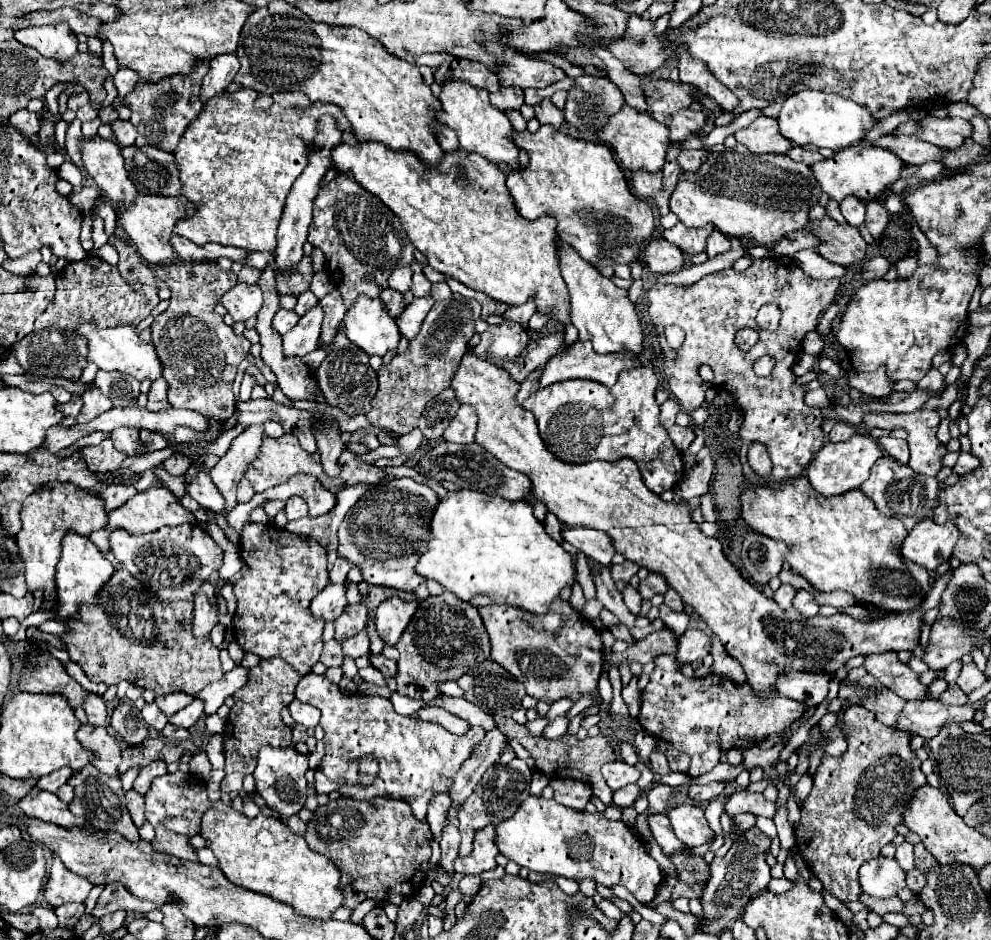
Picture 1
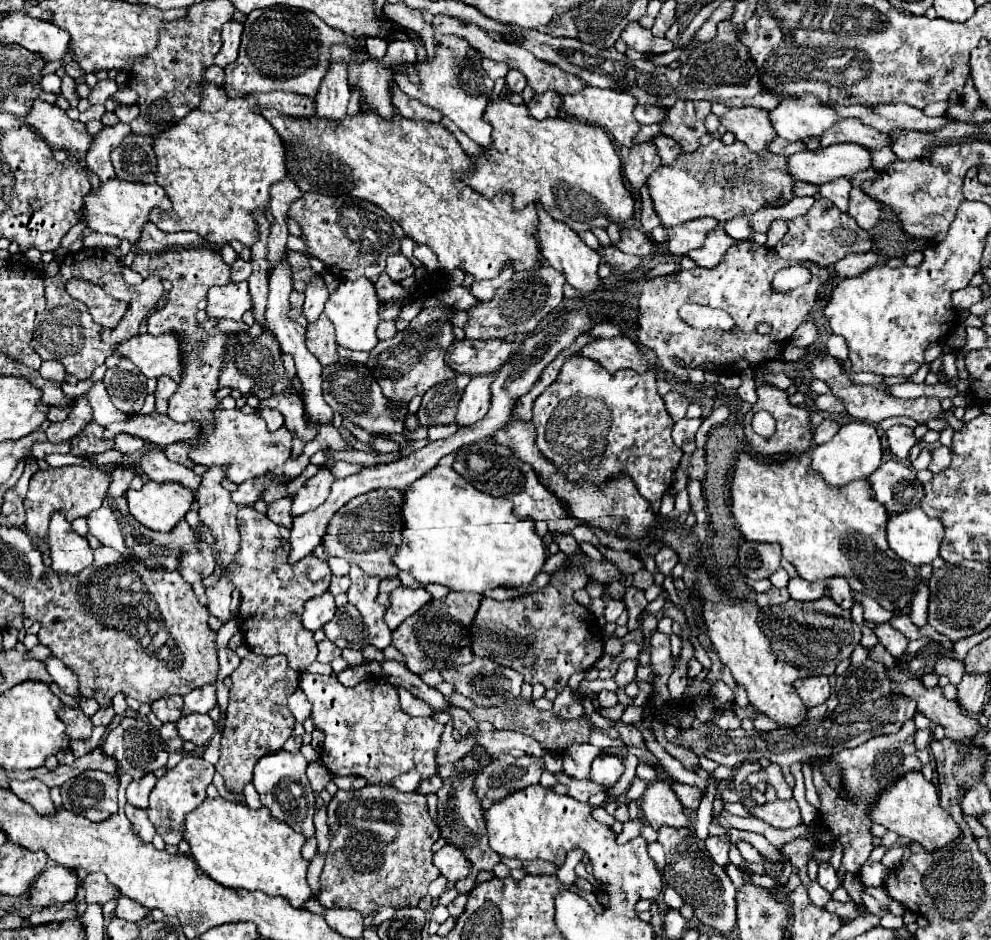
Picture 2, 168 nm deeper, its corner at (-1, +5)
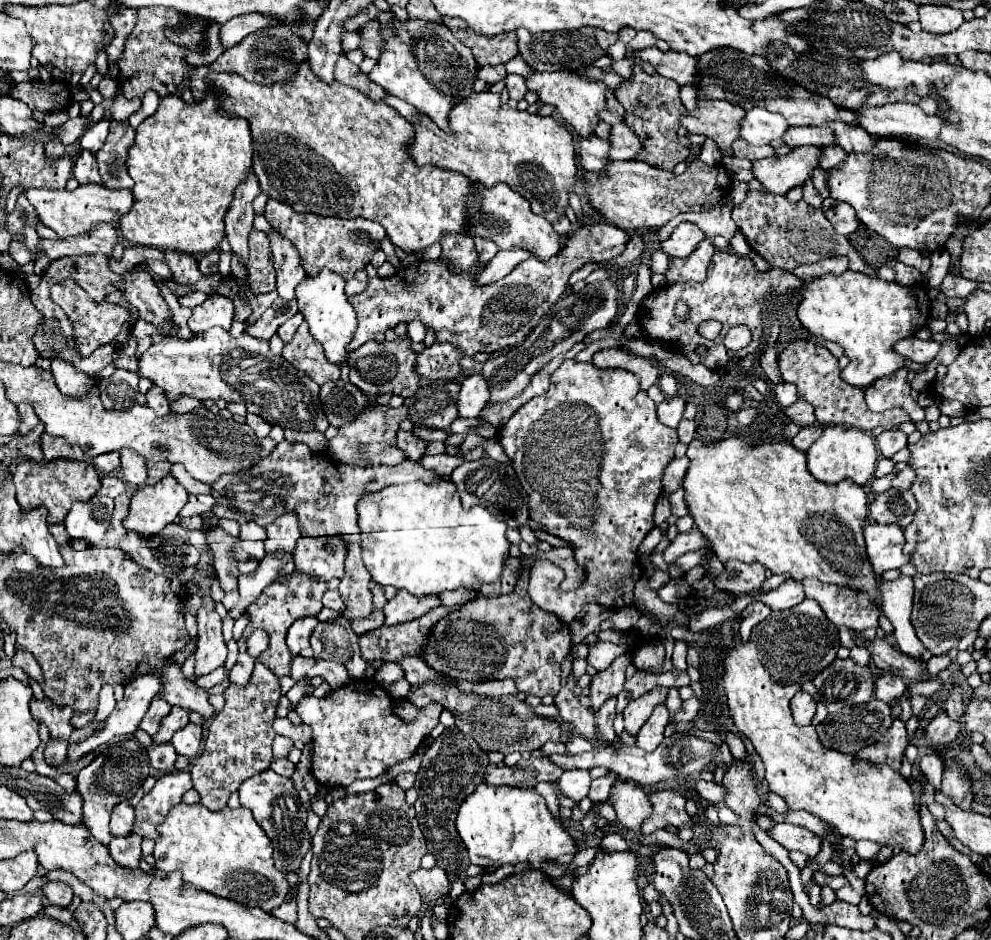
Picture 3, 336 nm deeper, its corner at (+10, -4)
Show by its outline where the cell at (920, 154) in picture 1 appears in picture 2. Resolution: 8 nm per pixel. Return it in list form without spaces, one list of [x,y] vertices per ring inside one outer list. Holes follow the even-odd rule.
[[[844,118],[834,128],[824,132],[820,138],[822,146],[842,144],[842,142],[854,142],[866,148],[890,148],[892,146],[892,138],[888,134],[862,124],[858,118]]]

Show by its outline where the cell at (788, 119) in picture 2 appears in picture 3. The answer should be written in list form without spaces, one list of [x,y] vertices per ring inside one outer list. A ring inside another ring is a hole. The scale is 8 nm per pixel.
[[[749,109],[741,121],[741,137],[751,145],[769,145],[787,129],[787,121],[767,109]]]

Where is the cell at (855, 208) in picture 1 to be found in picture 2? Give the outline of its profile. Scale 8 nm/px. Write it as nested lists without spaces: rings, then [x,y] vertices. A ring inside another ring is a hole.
[[[842,178],[842,180],[832,180],[828,184],[822,184],[820,194],[828,198],[832,204],[836,204],[842,212],[846,212],[848,200],[850,200],[850,188],[852,188],[852,182],[848,178]]]

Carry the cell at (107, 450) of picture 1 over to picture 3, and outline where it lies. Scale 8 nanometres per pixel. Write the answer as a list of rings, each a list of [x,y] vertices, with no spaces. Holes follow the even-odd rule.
[[[41,433],[41,449],[43,449],[43,457],[47,461],[57,459],[57,457],[73,457],[73,459],[83,459],[83,451],[79,449],[79,445],[67,445],[67,441],[63,441],[63,437],[51,437],[47,433]]]

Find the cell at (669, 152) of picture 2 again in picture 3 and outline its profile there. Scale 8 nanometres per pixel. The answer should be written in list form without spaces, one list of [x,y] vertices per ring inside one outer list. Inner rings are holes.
[[[625,123],[611,125],[609,141],[611,141],[611,149],[609,149],[609,159],[611,159],[611,161],[637,157],[637,153],[641,151],[639,139],[635,137],[633,131],[629,131],[629,127],[627,127]]]

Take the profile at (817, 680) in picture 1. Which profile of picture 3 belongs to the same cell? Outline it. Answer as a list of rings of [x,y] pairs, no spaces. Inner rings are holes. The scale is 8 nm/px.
[[[795,693],[791,699],[791,713],[797,725],[809,725],[815,715],[815,699],[809,693]]]

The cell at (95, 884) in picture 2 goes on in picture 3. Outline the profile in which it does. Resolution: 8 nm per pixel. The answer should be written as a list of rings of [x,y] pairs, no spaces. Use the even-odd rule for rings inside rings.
[[[53,881],[53,883],[47,883],[43,889],[43,895],[45,895],[45,899],[49,901],[49,903],[53,903],[53,905],[69,905],[71,903],[71,899],[73,899],[73,891],[71,891],[71,887],[69,885],[65,885],[65,883],[59,883],[59,881]]]

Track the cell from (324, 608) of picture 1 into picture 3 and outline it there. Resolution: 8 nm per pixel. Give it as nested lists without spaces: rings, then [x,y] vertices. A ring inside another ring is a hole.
[[[303,617],[303,619],[297,619],[297,621],[289,627],[287,647],[289,647],[291,655],[299,655],[303,649],[309,647],[311,629],[313,629],[317,623],[319,623],[319,621],[317,621],[315,617]]]

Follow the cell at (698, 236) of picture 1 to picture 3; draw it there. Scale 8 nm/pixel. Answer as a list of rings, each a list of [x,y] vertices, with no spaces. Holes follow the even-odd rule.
[[[681,223],[679,227],[675,227],[673,235],[661,243],[661,249],[669,255],[669,257],[689,257],[697,243],[705,239],[705,233],[695,225],[695,223]]]

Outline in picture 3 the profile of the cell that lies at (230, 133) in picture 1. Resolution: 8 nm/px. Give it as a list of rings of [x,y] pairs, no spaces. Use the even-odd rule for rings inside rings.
[[[167,95],[161,99],[155,115],[147,117],[137,127],[135,143],[127,153],[127,171],[135,181],[131,189],[135,203],[127,215],[119,217],[117,223],[127,241],[161,251],[207,253],[215,251],[223,239],[223,217],[231,205],[233,189],[251,173],[251,133],[247,119],[207,111],[201,103],[191,106],[183,103],[177,95]]]

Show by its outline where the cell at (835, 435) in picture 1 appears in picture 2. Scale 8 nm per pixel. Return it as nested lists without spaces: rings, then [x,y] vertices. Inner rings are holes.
[[[824,420],[816,430],[814,430],[814,444],[830,440],[836,432],[840,430],[840,424],[836,420]]]

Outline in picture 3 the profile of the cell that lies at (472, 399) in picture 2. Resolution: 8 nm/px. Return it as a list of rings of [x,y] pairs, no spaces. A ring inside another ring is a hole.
[[[473,373],[463,379],[461,393],[459,393],[459,417],[479,417],[479,411],[489,401],[487,381],[481,373]]]

